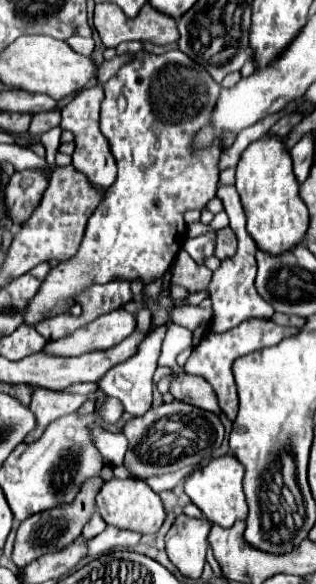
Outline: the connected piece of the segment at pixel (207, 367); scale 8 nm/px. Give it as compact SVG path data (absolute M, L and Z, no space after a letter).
M248 319L244 323L240 323L238 327L226 331L226 333L218 333L218 335L208 335L190 355L188 363L184 365L186 373L192 375L200 375L204 377L216 391L220 407L224 411L224 415L234 421L236 413L238 413L238 393L236 393L236 383L234 383L234 375L232 375L232 363L234 359L252 353L256 349L264 349L264 347L272 347L276 343L280 343L286 337L294 337L298 335L298 327L280 327L274 321L264 321L264 319Z

